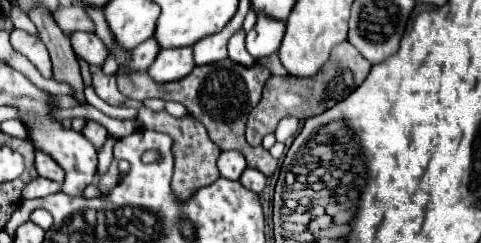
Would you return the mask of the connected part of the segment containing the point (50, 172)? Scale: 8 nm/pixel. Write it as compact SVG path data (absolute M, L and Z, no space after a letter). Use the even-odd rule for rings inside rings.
M35 150L35 170L39 176L43 178L49 178L53 182L63 182L63 168L59 168L59 164L49 156L45 154L43 150Z

